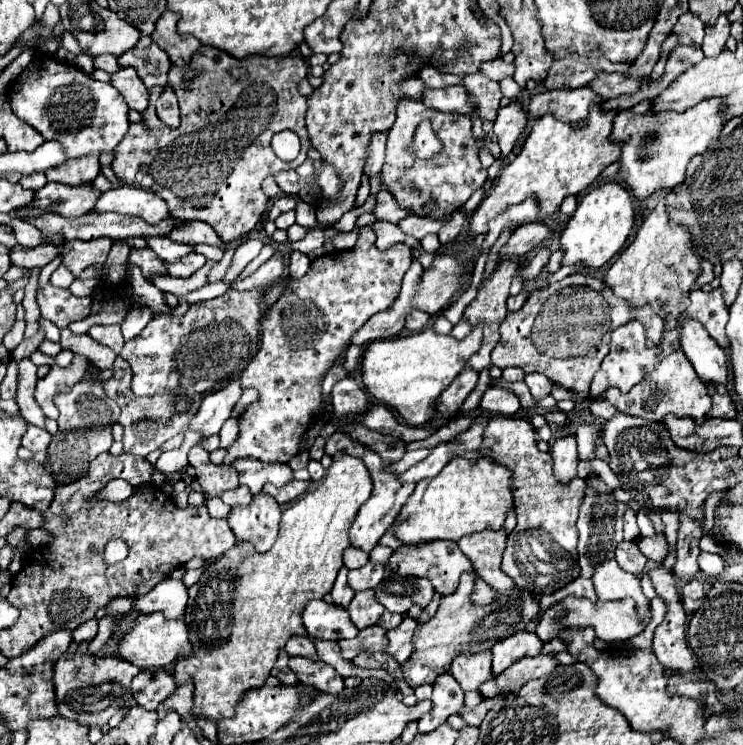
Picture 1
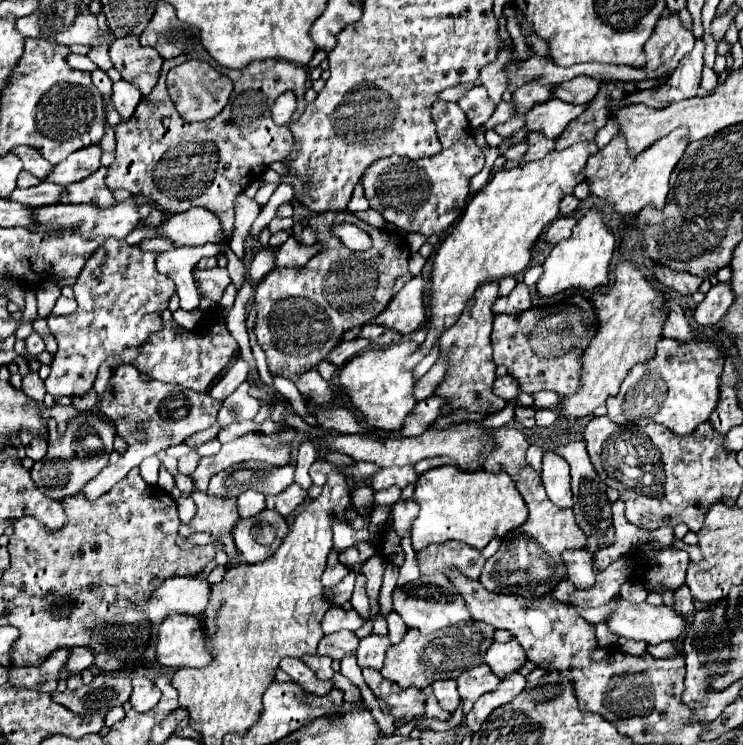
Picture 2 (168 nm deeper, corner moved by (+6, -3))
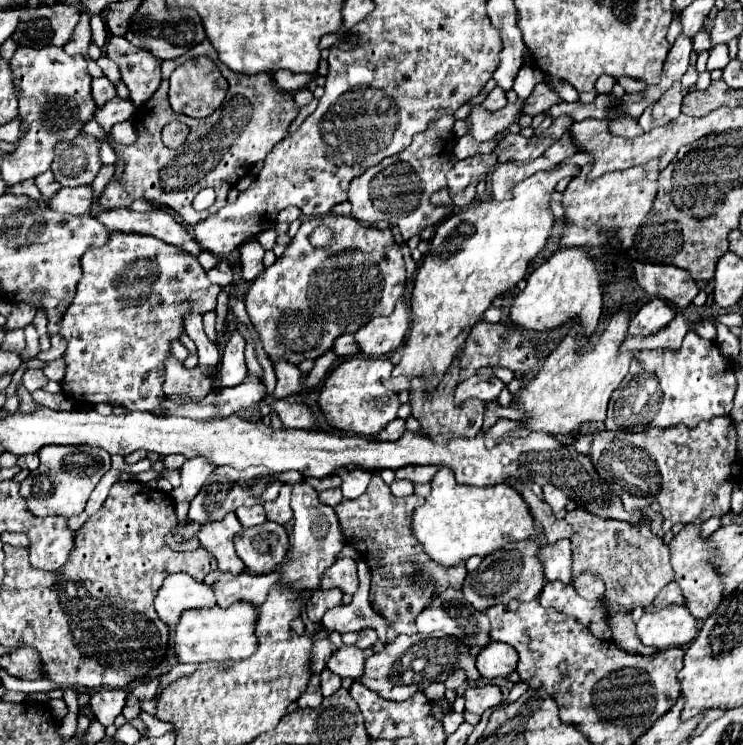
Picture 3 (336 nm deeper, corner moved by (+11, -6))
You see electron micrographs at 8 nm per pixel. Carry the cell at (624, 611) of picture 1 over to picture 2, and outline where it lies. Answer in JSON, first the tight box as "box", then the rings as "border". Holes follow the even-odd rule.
{"box":[609,600,685,644],"border":[[[619,600],[619,608],[617,612],[609,618],[609,628],[625,638],[633,638],[633,640],[643,640],[645,644],[659,644],[659,642],[675,642],[683,632],[685,632],[685,618],[681,614],[677,614],[673,608],[669,606],[651,606],[647,602],[641,604],[633,604],[627,600]]]}

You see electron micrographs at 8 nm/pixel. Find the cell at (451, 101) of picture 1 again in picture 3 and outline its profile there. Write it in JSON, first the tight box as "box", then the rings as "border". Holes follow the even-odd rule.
{"box":[480,87,506,111],"border":[[[494,87],[494,89],[490,91],[490,95],[486,95],[486,99],[482,101],[480,107],[488,109],[488,111],[498,111],[498,109],[502,109],[504,105],[506,105],[506,93],[504,93],[500,87]]]}

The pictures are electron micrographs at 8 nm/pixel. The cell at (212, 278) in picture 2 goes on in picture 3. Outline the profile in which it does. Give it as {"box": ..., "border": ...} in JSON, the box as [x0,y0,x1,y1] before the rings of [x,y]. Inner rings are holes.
{"box":[60,231,220,415],"border":[[[112,231],[110,241],[104,247],[88,249],[82,255],[82,279],[78,283],[76,297],[60,321],[60,335],[66,339],[66,375],[60,381],[62,393],[84,405],[110,403],[122,405],[128,411],[150,411],[162,415],[164,399],[164,359],[170,355],[170,341],[178,339],[184,331],[184,313],[206,313],[216,307],[220,287],[206,279],[206,271],[196,257],[186,255],[174,245],[168,245],[154,237],[126,235]]]}

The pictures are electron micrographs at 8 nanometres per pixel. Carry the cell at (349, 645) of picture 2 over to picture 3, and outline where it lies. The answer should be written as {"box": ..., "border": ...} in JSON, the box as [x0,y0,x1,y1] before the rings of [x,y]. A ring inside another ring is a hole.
{"box":[312,637,334,673],"border":[[[330,637],[316,639],[316,643],[314,643],[314,655],[312,655],[312,673],[320,673],[326,667],[326,663],[328,663],[328,659],[330,659],[332,653],[334,653],[334,649],[332,649]]]}

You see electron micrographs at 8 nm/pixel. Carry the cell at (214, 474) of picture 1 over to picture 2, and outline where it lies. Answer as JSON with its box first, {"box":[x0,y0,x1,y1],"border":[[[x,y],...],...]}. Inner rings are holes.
{"box":[179,492,239,558],"border":[[[193,492],[191,498],[197,504],[197,514],[189,526],[179,528],[179,536],[187,538],[191,534],[203,532],[211,534],[219,540],[223,546],[223,552],[233,558],[237,554],[237,548],[233,544],[233,528],[239,522],[237,514],[237,500],[235,498],[211,498],[207,492]]]}

